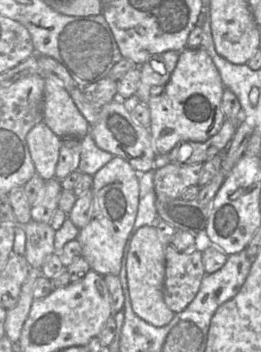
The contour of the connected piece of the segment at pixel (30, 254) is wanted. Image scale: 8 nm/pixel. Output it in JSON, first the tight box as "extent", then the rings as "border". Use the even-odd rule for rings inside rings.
{"extent":[24,221,56,268],"border":[[[30,221],[24,226],[26,233],[26,249],[24,257],[30,268],[41,268],[44,260],[54,254],[56,230],[50,223]]]}

